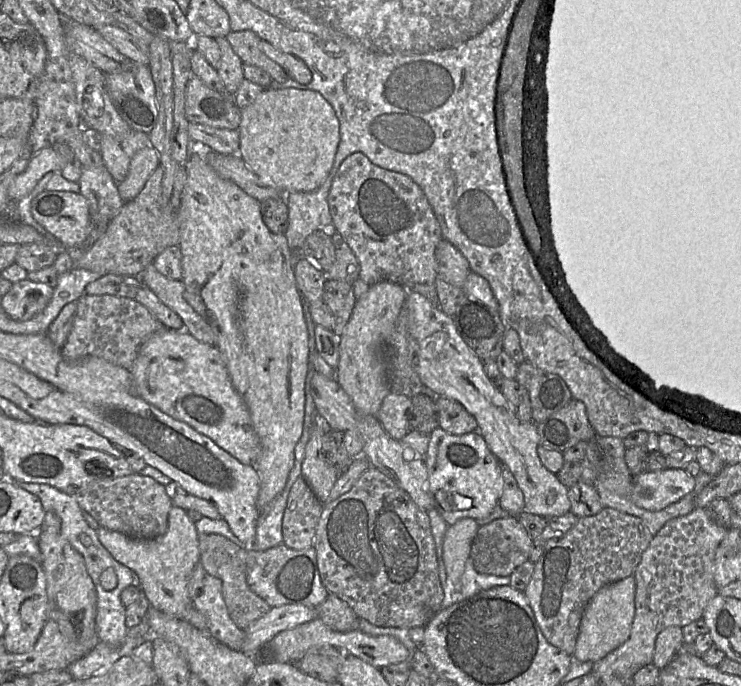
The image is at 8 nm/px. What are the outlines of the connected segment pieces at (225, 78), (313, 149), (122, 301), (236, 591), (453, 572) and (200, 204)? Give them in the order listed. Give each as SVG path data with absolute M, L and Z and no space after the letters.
M226 38L214 39L217 41L221 51L221 60L217 71L226 93L233 96L244 79L244 64Z
M265 89L252 104L241 109L238 132L238 155L261 180L282 193L317 189L329 175L340 141L339 121L333 107L319 92L310 89Z
M84 294L76 301L72 328L61 353L68 361L96 356L129 370L140 346L162 328L165 327L149 310L133 299L107 294Z
M201 534L198 536L199 564L211 576L216 577L222 584L223 599L232 621L245 629L260 619L271 608L262 598L256 595L248 586L247 552L220 534Z
M463 518L449 525L443 540L442 558L448 580L457 591L461 590L461 576L470 557L472 541L479 526L472 518Z
M192 151L185 168L185 185L177 209L184 298L215 332L215 346L226 363L233 387L248 408L260 439L261 451L254 469L260 480L256 506L262 513L286 485L294 465L294 449L303 430L309 335L303 298L295 281L293 252L284 234L274 234L265 225L260 202L234 182L220 177L203 153Z

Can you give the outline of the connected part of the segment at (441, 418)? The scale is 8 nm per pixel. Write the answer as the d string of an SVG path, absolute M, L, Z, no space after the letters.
M445 397L435 400L439 427L452 435L463 435L478 430L475 418L457 401Z

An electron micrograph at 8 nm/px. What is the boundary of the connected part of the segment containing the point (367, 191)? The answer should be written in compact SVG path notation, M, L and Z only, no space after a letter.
M361 152L352 153L343 160L334 177L328 195L328 205L333 229L353 250L360 267L359 278L369 286L387 281L399 284L410 291L414 285L435 282L435 251L443 237L425 194L410 177L373 164Z

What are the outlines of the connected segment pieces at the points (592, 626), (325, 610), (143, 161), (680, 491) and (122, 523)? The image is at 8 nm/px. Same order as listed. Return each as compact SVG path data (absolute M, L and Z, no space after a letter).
M633 576L601 588L589 601L582 615L574 656L582 662L596 662L625 643L635 617L636 585Z
M328 594L326 599L316 608L316 618L322 620L330 629L347 632L359 629L358 617L347 603L334 594Z
M148 145L137 151L130 161L125 179L118 184L122 201L133 200L158 166L160 166L159 154L153 146Z
M684 469L643 471L634 476L629 499L639 508L660 511L693 491L695 479Z
M131 473L128 476L117 478L103 477L81 488L73 497L80 508L97 521L99 527L141 539L155 538L166 532L169 511L173 506L172 500L166 493L165 486L140 473Z

